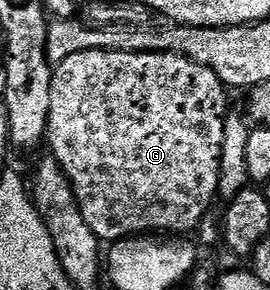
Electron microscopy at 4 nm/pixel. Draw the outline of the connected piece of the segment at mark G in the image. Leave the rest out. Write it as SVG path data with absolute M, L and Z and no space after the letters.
M86 50L82 54L70 54L70 58L53 67L46 144L52 147L51 159L59 164L74 190L82 218L86 218L86 226L94 230L100 241L115 242L141 234L188 234L198 228L200 220L212 208L212 199L217 199L220 190L220 155L224 145L224 122L229 115L227 94L226 86L212 68L202 66L195 59L182 58L169 52Z

